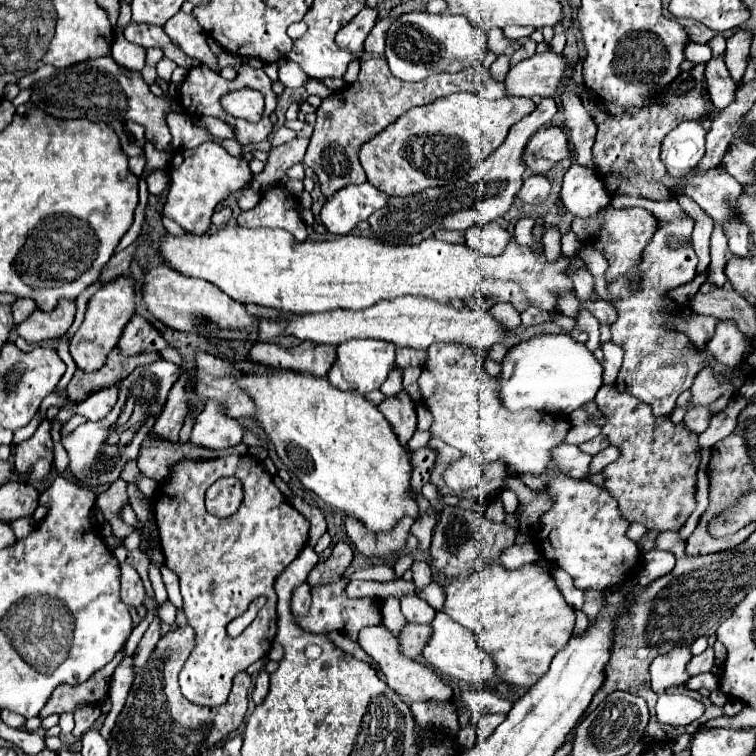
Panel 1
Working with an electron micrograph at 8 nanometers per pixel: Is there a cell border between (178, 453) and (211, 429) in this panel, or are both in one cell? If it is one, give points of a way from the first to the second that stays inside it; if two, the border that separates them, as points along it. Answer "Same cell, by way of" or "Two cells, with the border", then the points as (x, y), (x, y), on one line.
Two cells, with the border (189, 442), (193, 446), (208, 448), (211, 450), (227, 449), (241, 444)

